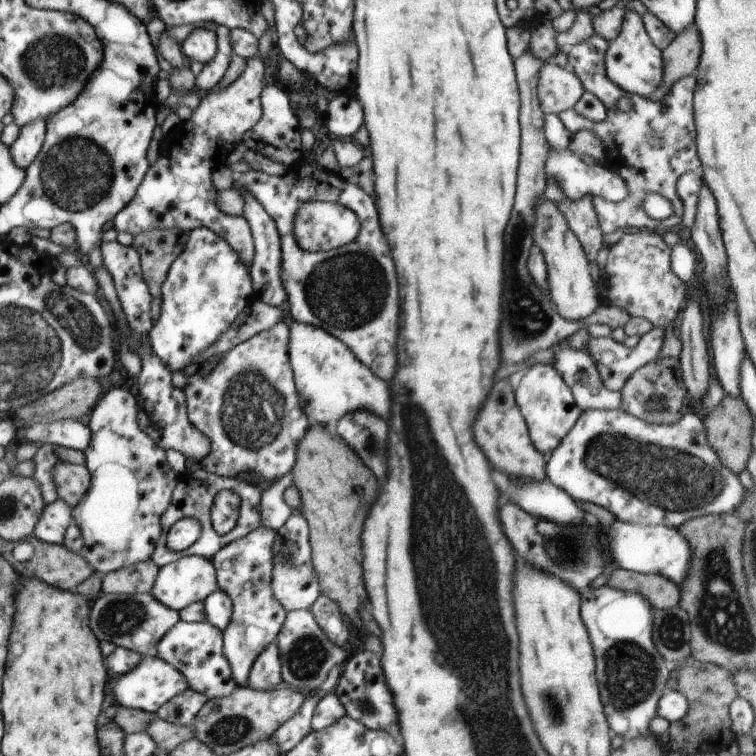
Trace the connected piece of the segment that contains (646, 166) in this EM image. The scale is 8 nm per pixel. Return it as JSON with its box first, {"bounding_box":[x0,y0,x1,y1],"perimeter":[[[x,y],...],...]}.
{"bounding_box":[559,36,699,234],"perimeter":[[[589,36],[587,40],[569,46],[567,52],[567,68],[571,68],[579,82],[583,84],[583,90],[597,96],[599,102],[603,102],[603,108],[607,116],[601,122],[589,122],[587,118],[581,118],[577,112],[567,110],[559,114],[561,124],[575,136],[577,132],[593,132],[601,144],[605,146],[605,156],[599,160],[599,166],[611,170],[613,174],[619,174],[623,182],[627,182],[631,196],[621,200],[619,204],[605,202],[603,198],[593,198],[599,228],[603,234],[613,232],[617,228],[631,228],[631,226],[651,226],[659,224],[649,218],[645,218],[639,198],[643,198],[647,192],[655,192],[665,196],[673,204],[673,216],[669,216],[667,230],[681,224],[681,198],[677,196],[677,180],[699,168],[699,160],[695,154],[695,128],[693,128],[693,110],[691,110],[691,94],[693,94],[693,76],[685,76],[677,80],[663,100],[653,102],[643,96],[635,96],[629,92],[623,92],[619,86],[609,82],[605,76],[605,64],[603,56],[607,50],[607,40],[601,36]]]}

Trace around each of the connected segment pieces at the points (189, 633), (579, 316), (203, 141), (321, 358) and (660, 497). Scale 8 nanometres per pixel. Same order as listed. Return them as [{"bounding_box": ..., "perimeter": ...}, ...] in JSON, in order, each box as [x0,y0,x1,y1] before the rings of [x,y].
[{"bounding_box":[153,620,239,700],"perimeter":[[[205,620],[175,622],[175,626],[171,626],[171,630],[167,630],[153,646],[153,656],[179,670],[187,678],[189,690],[201,692],[207,700],[225,698],[239,686],[231,674],[229,660],[223,656],[223,632]]]},{"bounding_box":[533,202,599,322],"perimeter":[[[539,202],[535,210],[535,226],[533,226],[533,244],[539,246],[545,258],[547,268],[547,294],[557,306],[557,312],[567,322],[585,322],[597,306],[599,306],[599,292],[597,284],[593,284],[589,276],[589,262],[583,254],[583,248],[575,234],[569,230],[563,214],[557,212],[555,202]]]},{"bounding_box":[113,56,265,266],"perimeter":[[[251,56],[249,60],[245,60],[245,68],[237,80],[233,80],[225,88],[219,88],[219,90],[215,88],[207,94],[201,94],[201,102],[193,110],[191,118],[187,122],[179,122],[171,132],[167,132],[163,136],[155,164],[147,168],[147,174],[143,176],[131,202],[113,218],[113,230],[117,230],[117,234],[127,232],[127,234],[137,236],[137,234],[143,234],[149,230],[189,232],[189,230],[197,230],[197,228],[209,228],[211,232],[221,236],[237,254],[241,254],[243,260],[247,260],[247,266],[251,266],[249,264],[253,260],[251,228],[243,216],[229,216],[217,208],[215,200],[217,200],[219,192],[215,190],[215,186],[211,182],[211,174],[213,174],[213,170],[217,170],[219,166],[225,164],[227,154],[233,152],[233,148],[243,140],[243,134],[247,134],[247,130],[251,130],[259,122],[259,118],[263,114],[263,106],[261,106],[261,92],[265,88],[263,74],[265,74],[265,62],[259,56]]]},{"bounding_box":[289,322,391,428],"perimeter":[[[291,322],[289,324],[289,364],[293,372],[295,390],[299,394],[299,406],[307,414],[309,428],[323,426],[331,428],[329,422],[339,420],[343,414],[353,410],[367,410],[383,420],[389,418],[391,392],[389,384],[375,378],[359,358],[337,338],[321,328]]]},{"bounding_box":[545,408,745,528],"perimeter":[[[623,408],[585,410],[545,462],[547,480],[557,488],[563,488],[577,504],[593,502],[613,512],[613,516],[621,522],[645,526],[679,528],[701,514],[733,514],[745,494],[737,474],[725,470],[709,448],[703,420],[693,412],[687,412],[673,424],[649,424],[647,420],[631,416]]]}]

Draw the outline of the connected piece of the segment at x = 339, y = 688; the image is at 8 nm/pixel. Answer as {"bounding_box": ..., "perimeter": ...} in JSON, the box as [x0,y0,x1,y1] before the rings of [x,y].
{"bounding_box":[333,652,397,730],"perimeter":[[[359,652],[349,656],[341,664],[341,678],[333,688],[339,704],[345,710],[345,716],[353,718],[355,722],[363,724],[367,730],[391,730],[397,728],[397,710],[393,706],[393,696],[381,678],[381,664],[379,658],[371,652]]]}

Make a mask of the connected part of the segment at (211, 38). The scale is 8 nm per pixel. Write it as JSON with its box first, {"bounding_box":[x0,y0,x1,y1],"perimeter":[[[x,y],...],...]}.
{"bounding_box":[181,26,217,64],"perimeter":[[[201,26],[197,30],[193,30],[181,44],[181,52],[185,54],[187,60],[191,62],[199,62],[199,64],[207,64],[215,58],[217,54],[217,34],[211,30],[201,30]]]}

